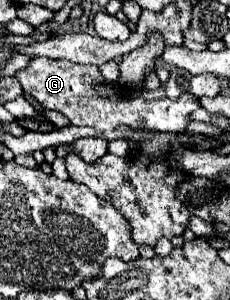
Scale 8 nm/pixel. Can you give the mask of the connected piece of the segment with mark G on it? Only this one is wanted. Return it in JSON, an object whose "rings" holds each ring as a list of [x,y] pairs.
{"rings":[[[39,56],[37,60],[31,60],[31,64],[17,72],[17,80],[21,82],[23,90],[39,100],[43,108],[59,110],[63,112],[71,124],[75,126],[91,126],[95,130],[113,130],[119,124],[127,124],[131,128],[145,128],[145,130],[157,130],[157,132],[183,132],[189,126],[189,116],[201,106],[197,96],[183,94],[179,100],[153,100],[145,102],[143,98],[127,100],[127,96],[119,90],[113,98],[101,98],[93,92],[95,84],[105,82],[97,66],[83,66],[73,64],[69,60],[49,60],[45,56]]]}

